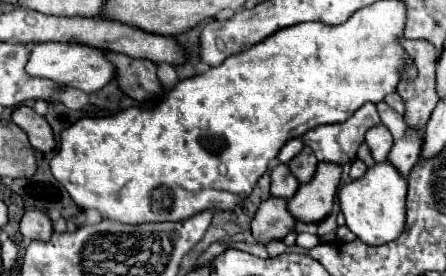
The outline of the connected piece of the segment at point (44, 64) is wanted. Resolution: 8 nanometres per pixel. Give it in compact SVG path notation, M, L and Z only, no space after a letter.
M47 42L47 44L35 44L31 50L31 58L25 66L25 70L31 76L49 78L57 84L79 88L87 94L101 90L105 84L109 84L115 78L115 66L111 60L105 58L105 52L93 46L77 44L77 42Z

